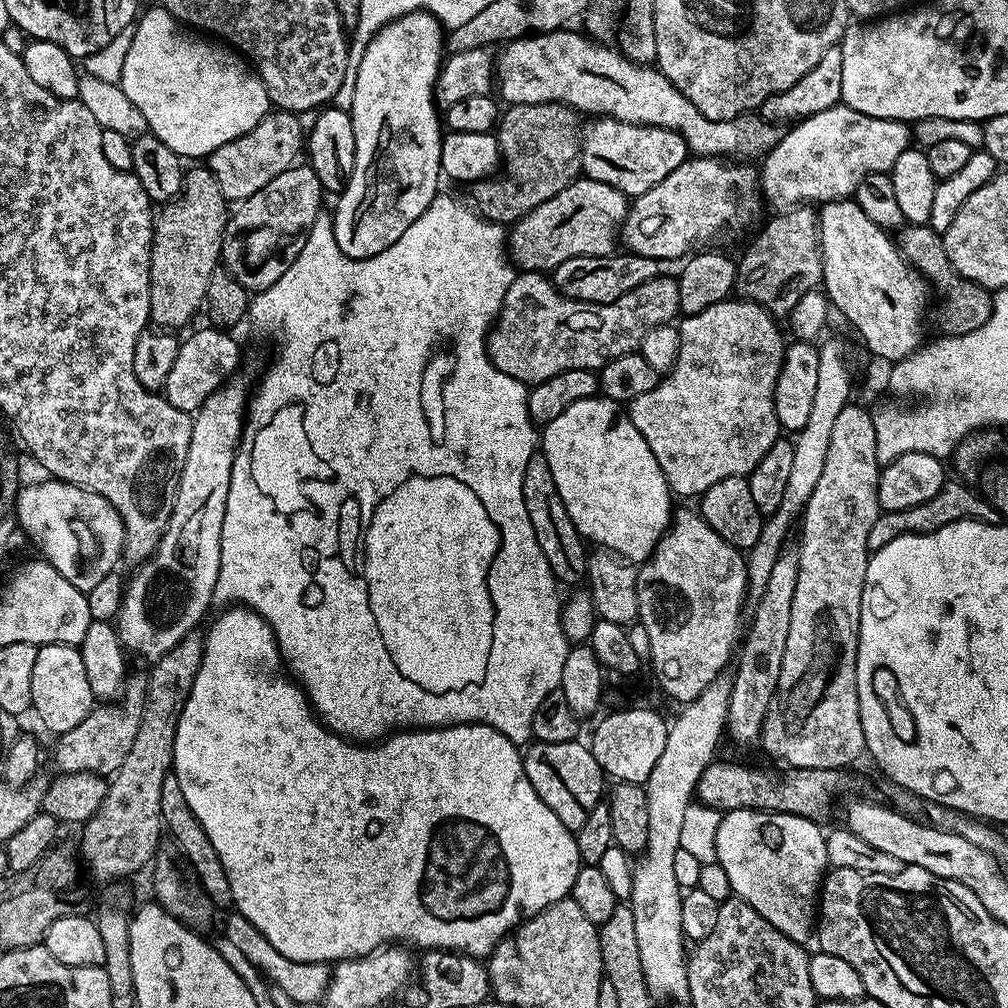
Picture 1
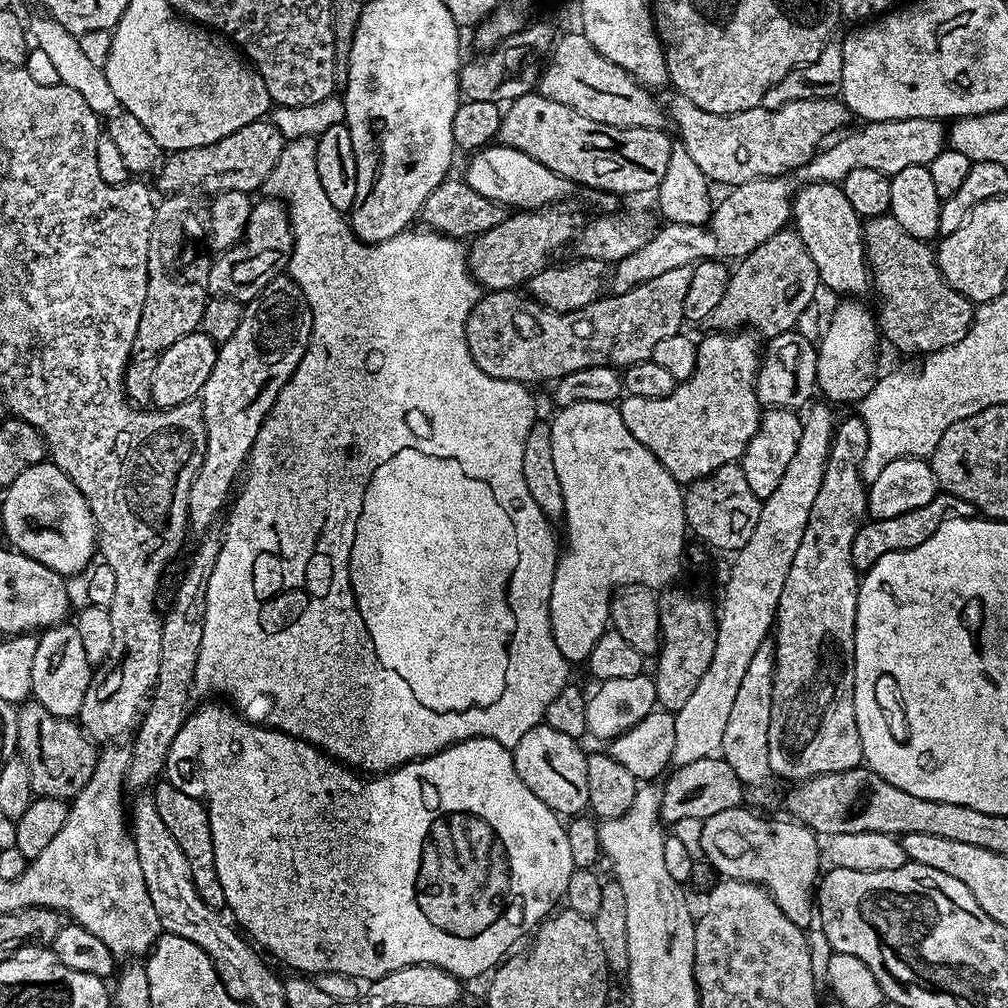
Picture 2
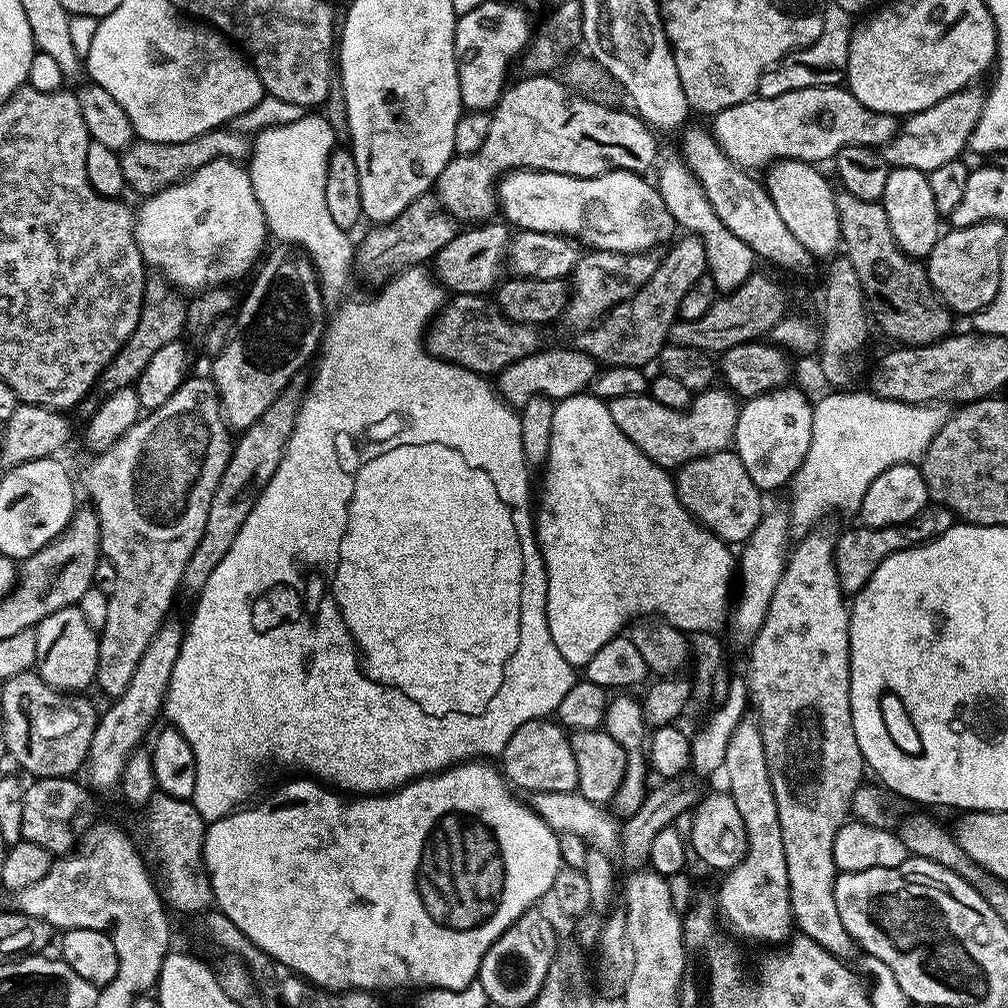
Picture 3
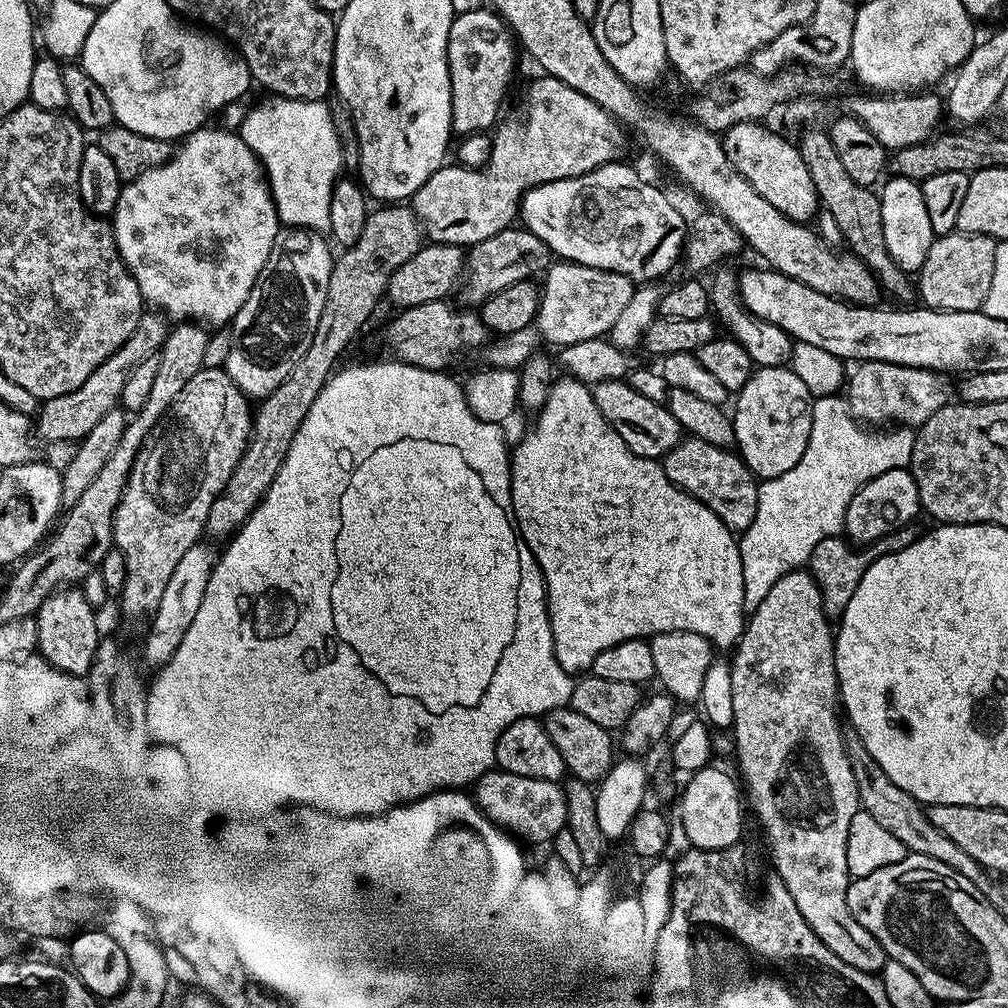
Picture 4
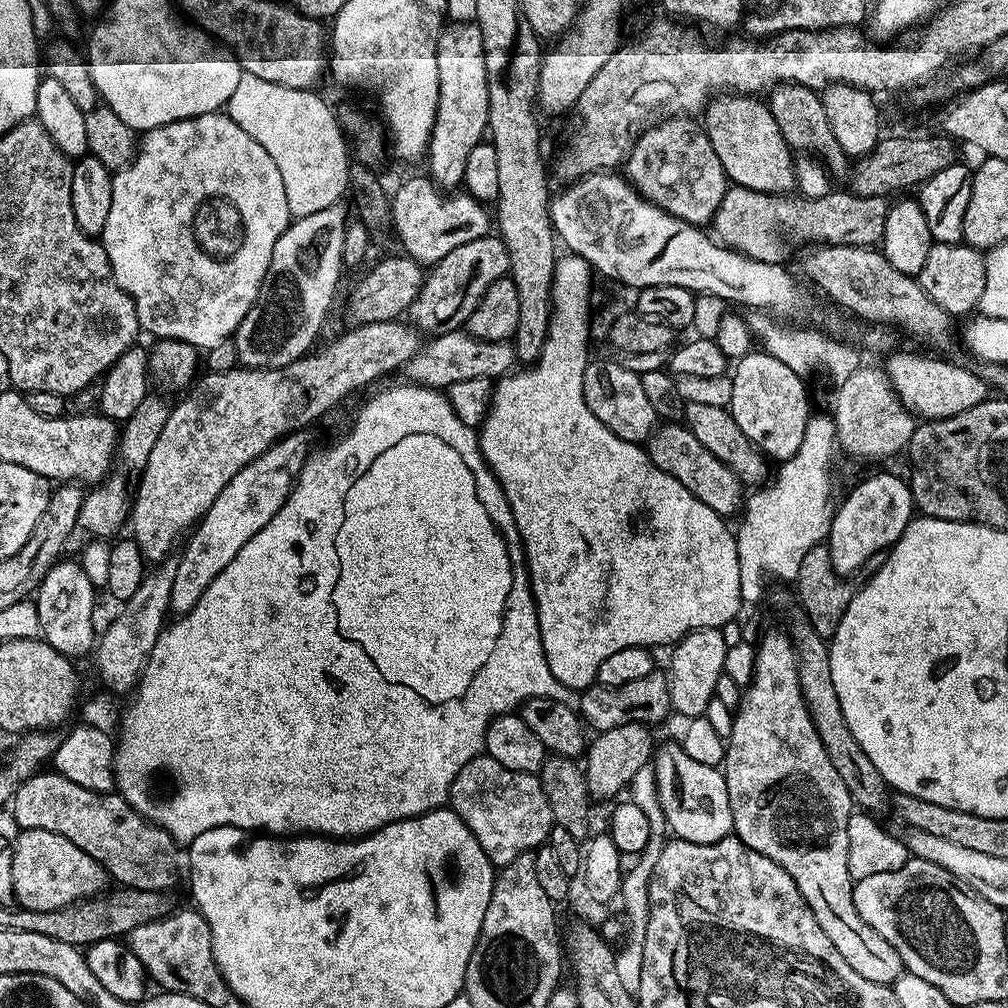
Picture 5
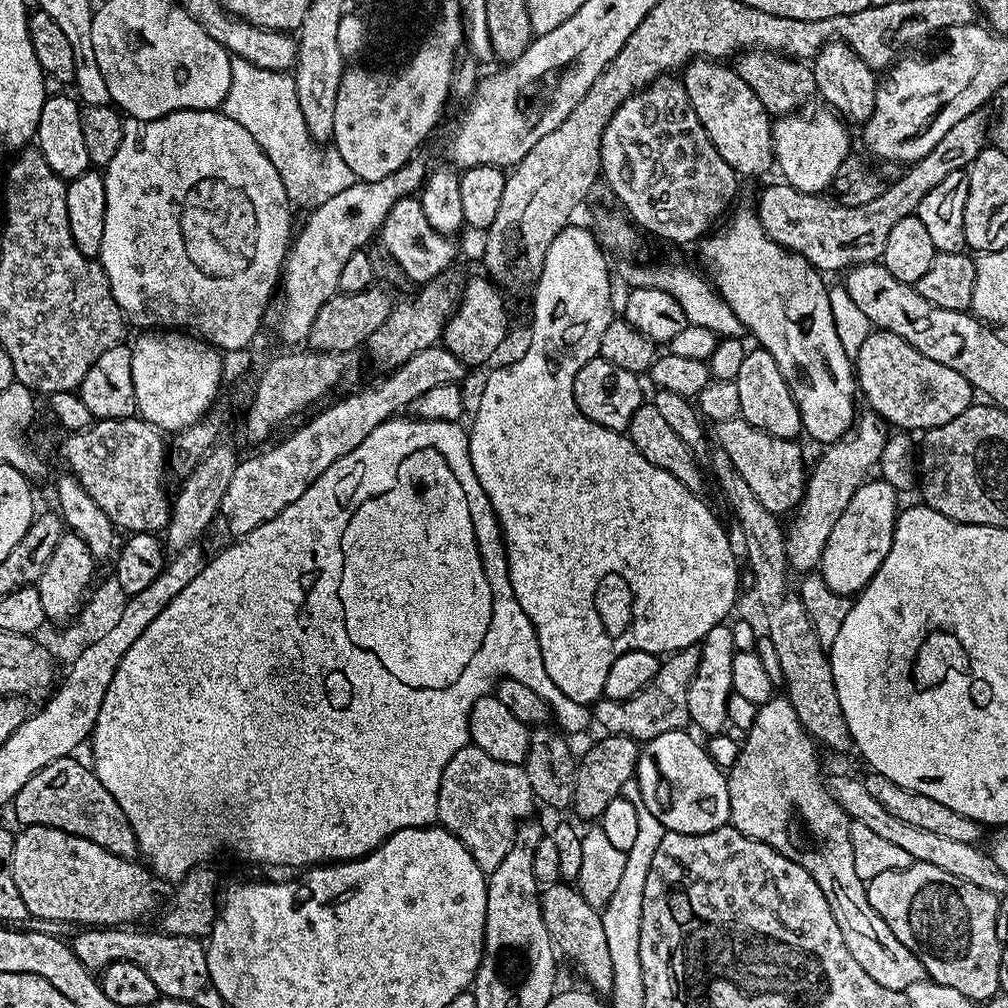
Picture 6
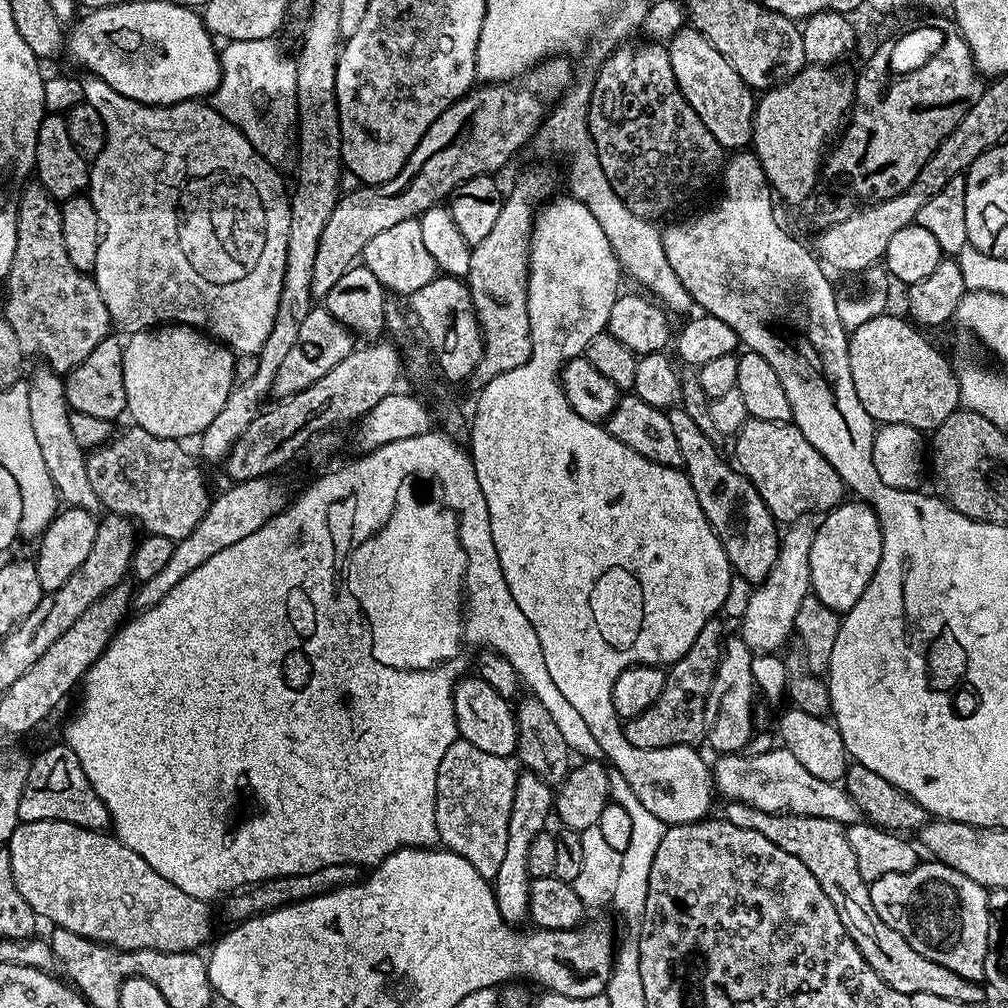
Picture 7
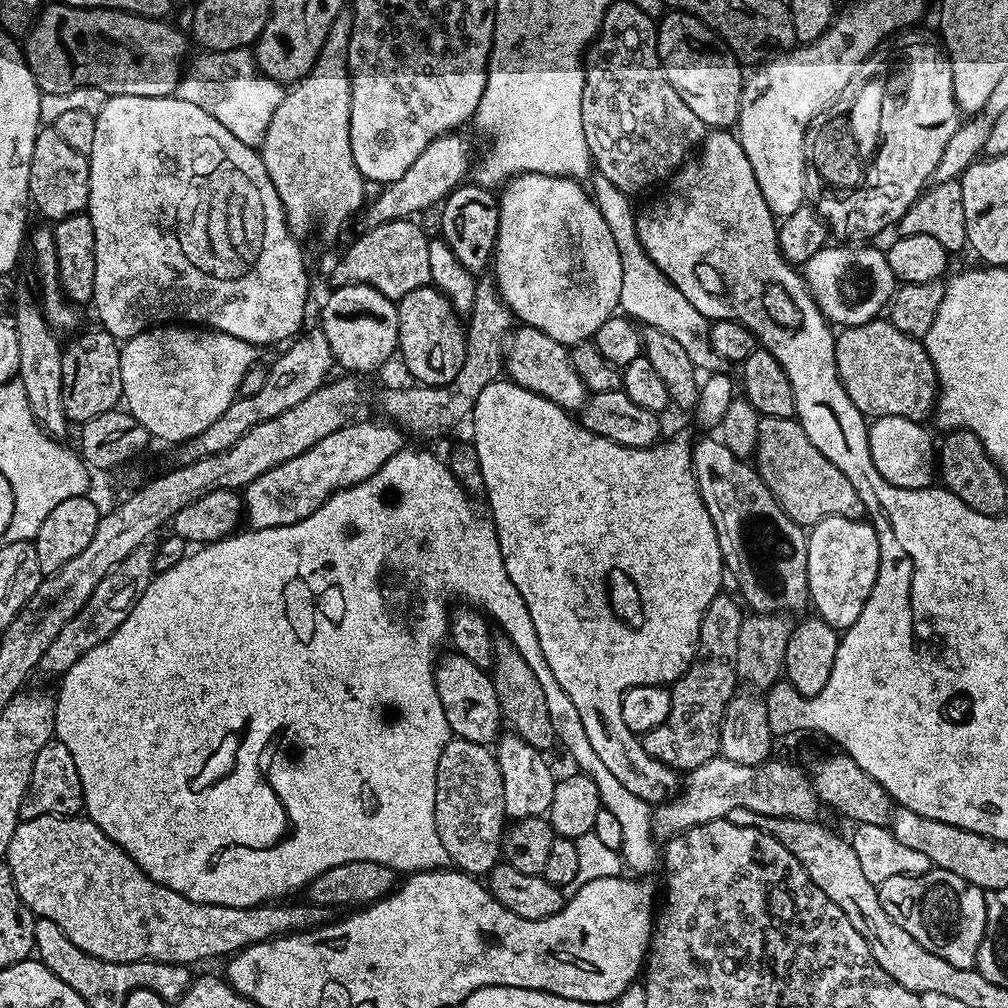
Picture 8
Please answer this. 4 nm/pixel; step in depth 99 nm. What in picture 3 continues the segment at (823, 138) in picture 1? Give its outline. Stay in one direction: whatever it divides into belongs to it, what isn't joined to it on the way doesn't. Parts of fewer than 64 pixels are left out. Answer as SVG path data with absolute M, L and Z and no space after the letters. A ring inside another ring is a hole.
M969 86L942 98L926 110L912 113L897 127L896 137L883 149L884 159L892 168L909 168L927 173L938 170L938 166L946 166L946 162L961 159L968 148L974 126L978 126L985 95L985 89L980 89L980 86ZM585 251L570 277L570 295L568 304L564 307L563 323L568 323L575 330L590 328L611 308L638 294L638 290L642 290L642 286L646 286L654 274L658 263L656 255L655 251L638 254Z

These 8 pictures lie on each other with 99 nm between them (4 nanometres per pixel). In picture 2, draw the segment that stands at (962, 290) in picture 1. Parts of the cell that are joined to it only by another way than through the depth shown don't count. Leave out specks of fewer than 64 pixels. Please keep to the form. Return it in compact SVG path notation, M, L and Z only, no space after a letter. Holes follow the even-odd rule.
M890 214L869 216L863 221L864 258L870 269L870 284L880 295L880 305L874 308L874 317L878 325L879 335L888 339L894 347L908 358L920 358L929 352L937 352L946 346L956 346L957 342L968 332L972 325L974 305L972 301L958 294L942 278L936 265L936 254L933 245L927 240L914 238L906 234L902 226L898 226L898 218Z

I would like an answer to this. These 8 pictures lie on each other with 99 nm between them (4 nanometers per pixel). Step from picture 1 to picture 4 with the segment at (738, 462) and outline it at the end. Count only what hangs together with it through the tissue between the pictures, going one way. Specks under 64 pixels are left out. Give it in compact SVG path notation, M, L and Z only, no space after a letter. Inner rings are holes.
M627 379L600 382L592 388L592 397L598 410L602 410L602 418L610 422L610 426L619 434L622 442L634 450L634 454L663 458L682 439L682 429L674 414L670 414L664 404L642 398L642 394L633 390Z

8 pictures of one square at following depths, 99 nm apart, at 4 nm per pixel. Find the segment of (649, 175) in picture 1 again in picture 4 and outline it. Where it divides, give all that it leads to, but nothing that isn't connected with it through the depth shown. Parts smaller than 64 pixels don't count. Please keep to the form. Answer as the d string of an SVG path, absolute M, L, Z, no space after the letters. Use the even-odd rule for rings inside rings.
M540 74L529 86L520 116L506 120L495 129L490 158L481 168L466 168L459 162L445 163L434 174L430 174L424 185L410 197L410 207L431 243L471 246L486 238L494 238L494 234L513 227L520 211L520 200L528 189L581 176L604 164L619 161L628 144L624 137L625 125L602 110L598 102L586 98L586 94L578 94L578 90L566 86L566 82L547 74Z

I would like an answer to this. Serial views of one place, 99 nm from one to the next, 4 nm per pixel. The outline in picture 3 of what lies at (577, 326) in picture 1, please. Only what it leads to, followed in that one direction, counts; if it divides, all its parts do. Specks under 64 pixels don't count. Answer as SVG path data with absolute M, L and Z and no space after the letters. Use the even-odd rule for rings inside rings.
M691 234L681 237L680 241L677 239L667 249L669 252L657 263L650 282L646 282L646 286L642 286L638 294L611 308L601 320L597 320L592 327L583 329L577 335L580 337L574 341L575 347L589 355L597 365L609 368L644 368L651 360L653 363L659 357L660 351L666 347L668 331L679 317L680 303L682 298L686 298L686 290L690 290L690 286L694 286L698 278L706 275L704 243L698 236ZM453 295L432 317L426 329L426 347L431 355L447 364L459 364L481 374L499 374L512 363L541 350L542 343L536 332L539 331L533 325L506 319L487 295Z

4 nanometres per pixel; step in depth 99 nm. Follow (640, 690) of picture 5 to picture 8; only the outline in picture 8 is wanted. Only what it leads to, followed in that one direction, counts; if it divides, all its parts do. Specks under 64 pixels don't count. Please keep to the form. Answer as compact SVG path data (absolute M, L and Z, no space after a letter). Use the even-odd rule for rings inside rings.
M718 595L714 602L710 602L710 606L706 606L706 614L702 614L702 626L698 630L696 659L671 685L670 714L662 726L643 733L643 752L665 769L687 774L693 768L702 766L702 762L710 762L720 755L724 707L738 692L738 634L746 615L741 601L733 596Z

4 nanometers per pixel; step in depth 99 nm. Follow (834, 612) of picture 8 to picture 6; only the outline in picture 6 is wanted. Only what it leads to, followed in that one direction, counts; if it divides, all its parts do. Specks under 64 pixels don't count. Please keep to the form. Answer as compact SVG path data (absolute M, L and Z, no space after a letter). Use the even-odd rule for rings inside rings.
M869 478L864 485L846 502L846 510L834 522L830 538L822 550L818 575L834 590L843 596L855 597L874 578L878 566L890 554L894 538L894 526L898 515L896 508L898 493L885 480Z

